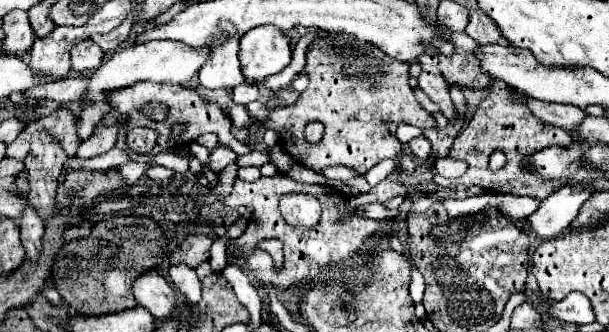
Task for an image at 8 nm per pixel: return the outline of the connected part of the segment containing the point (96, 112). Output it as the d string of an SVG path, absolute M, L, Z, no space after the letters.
M151 40L151 42L143 42L143 44L117 50L109 60L103 60L103 64L87 80L87 90L81 96L83 108L81 108L79 122L77 122L79 142L85 142L87 138L91 138L101 118L113 112L113 106L109 104L111 92L129 88L135 82L145 82L145 80L185 84L199 72L203 62L207 62L207 48L191 48L183 42L171 42L171 40Z

